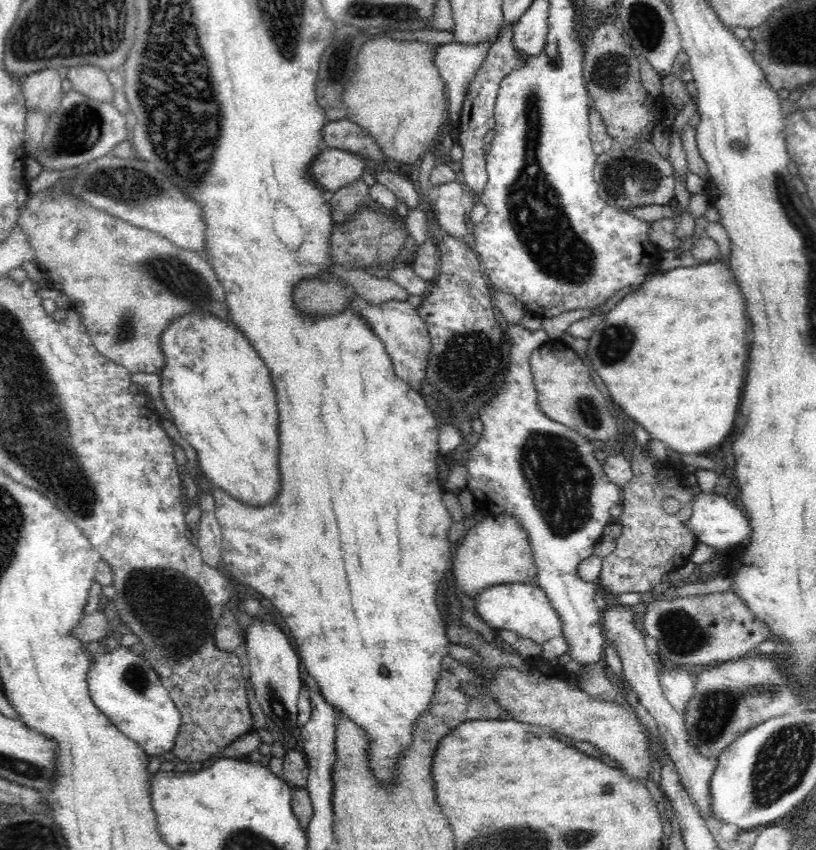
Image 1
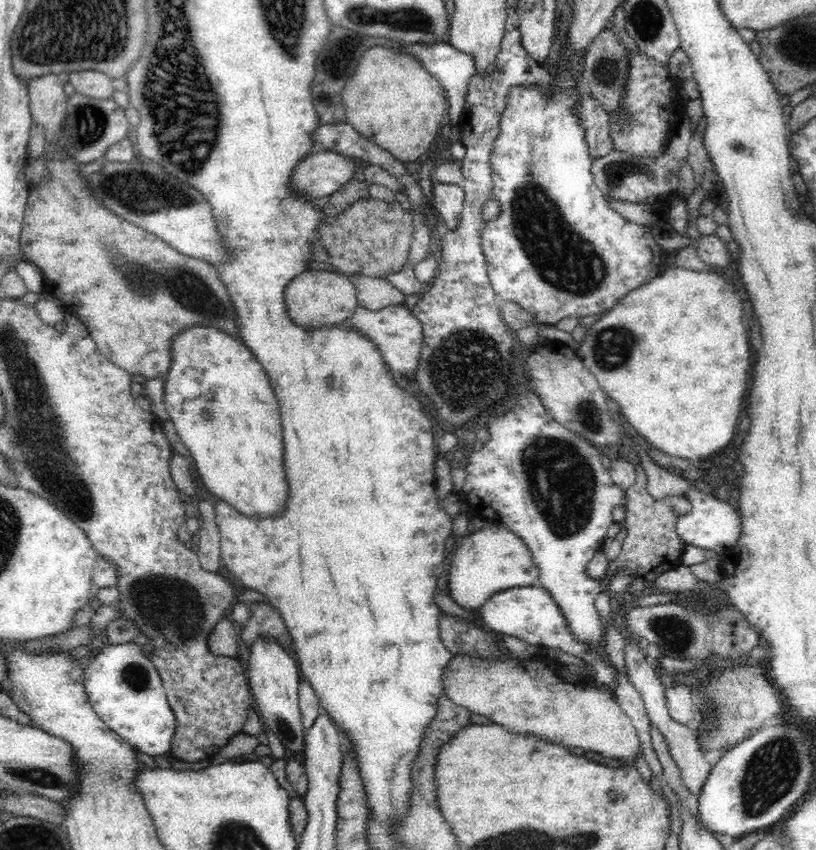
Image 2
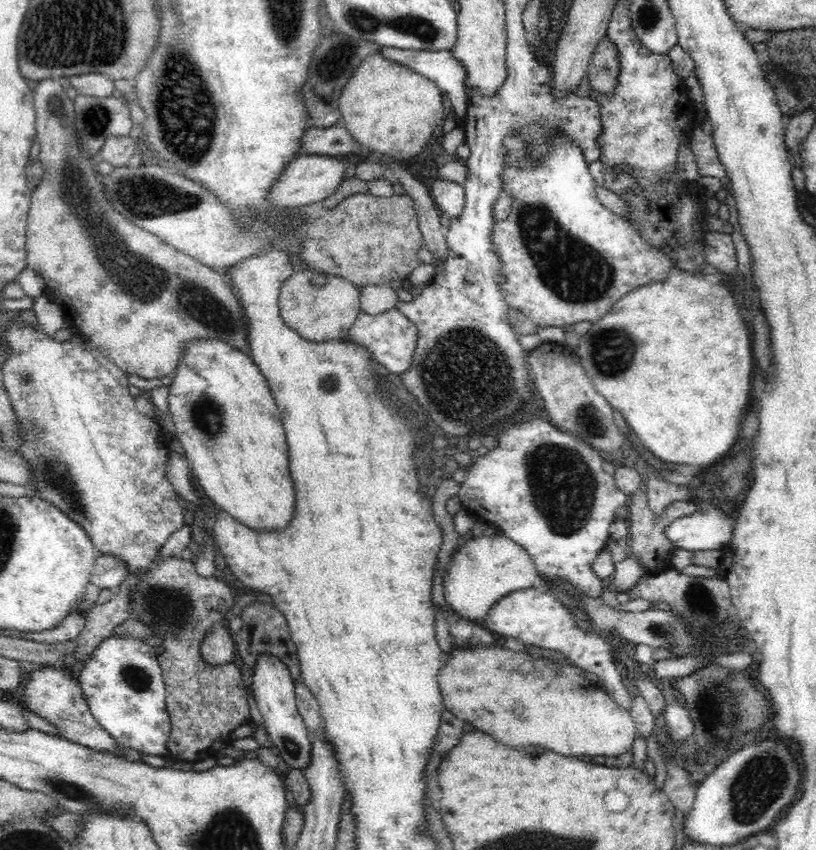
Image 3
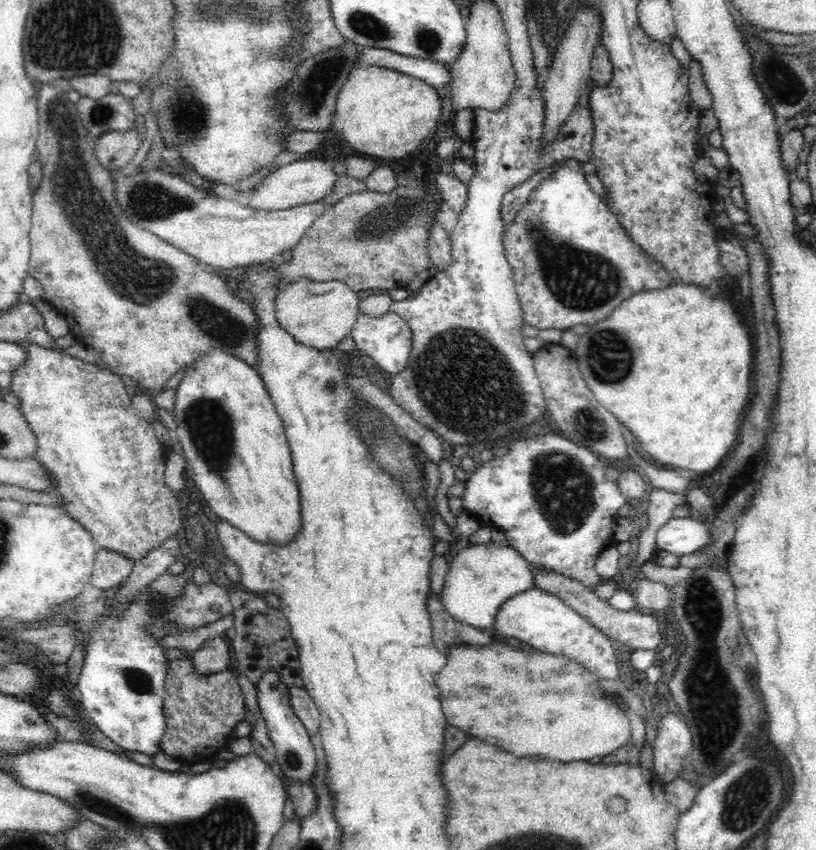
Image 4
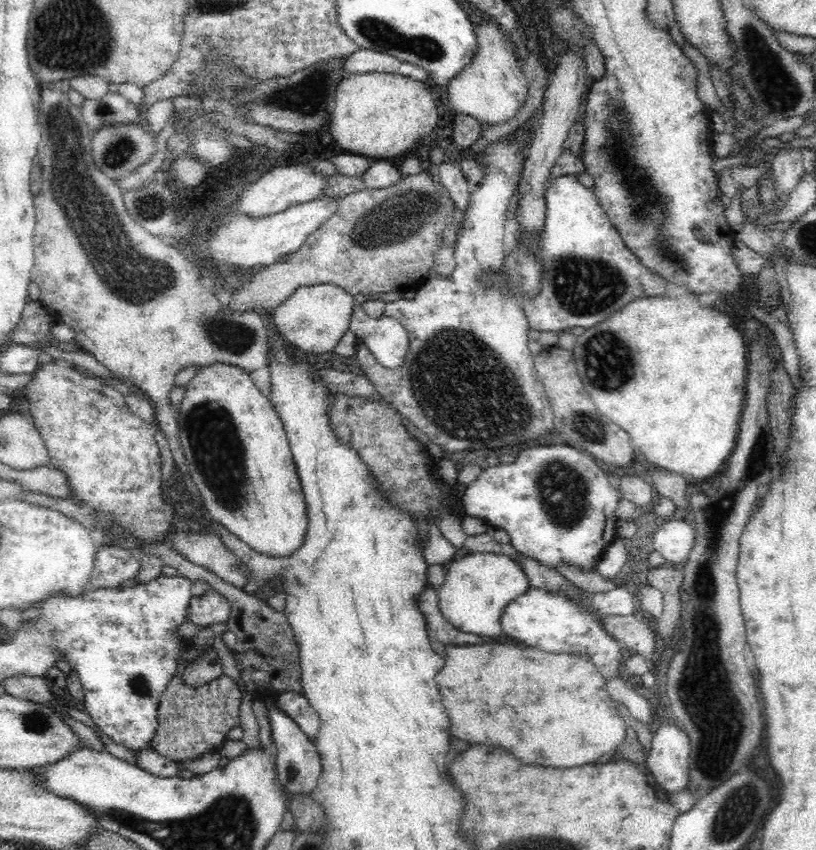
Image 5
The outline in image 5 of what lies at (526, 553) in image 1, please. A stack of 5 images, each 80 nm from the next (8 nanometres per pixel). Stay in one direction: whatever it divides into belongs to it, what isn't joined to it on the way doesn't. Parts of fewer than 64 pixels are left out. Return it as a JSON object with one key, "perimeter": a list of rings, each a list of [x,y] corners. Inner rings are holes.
{"perimeter":[[[468,553],[448,564],[444,582],[437,589],[437,597],[441,613],[450,625],[482,638],[498,638],[503,634],[501,614],[504,609],[529,587],[522,567],[508,555]]]}

